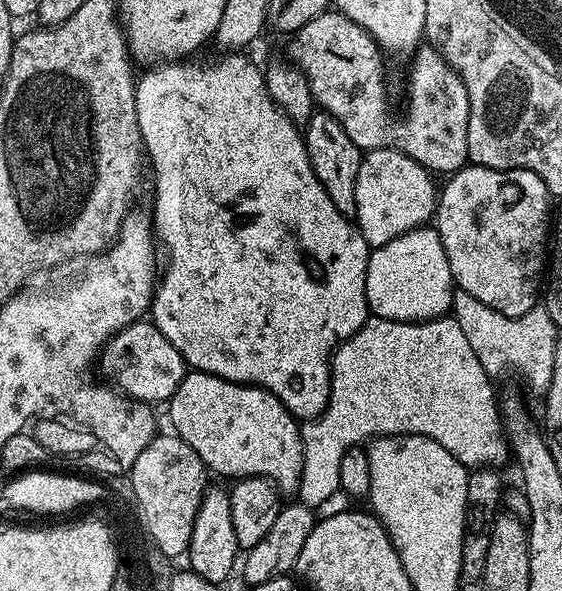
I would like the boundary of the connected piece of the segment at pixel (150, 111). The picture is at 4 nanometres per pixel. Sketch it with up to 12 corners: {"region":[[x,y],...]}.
{"region":[[242,53],[141,72],[187,368],[318,418],[372,248]]}

